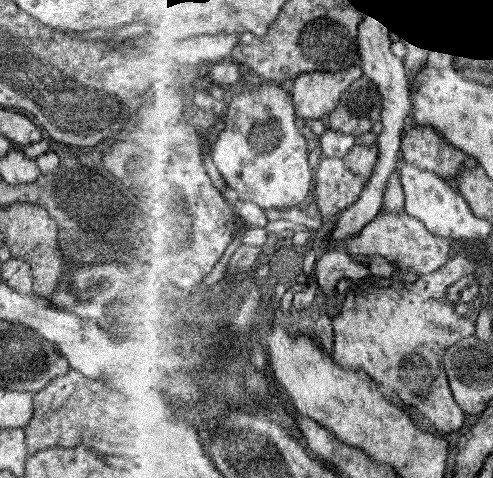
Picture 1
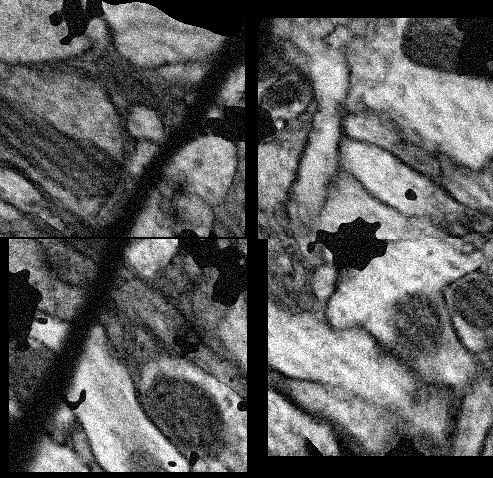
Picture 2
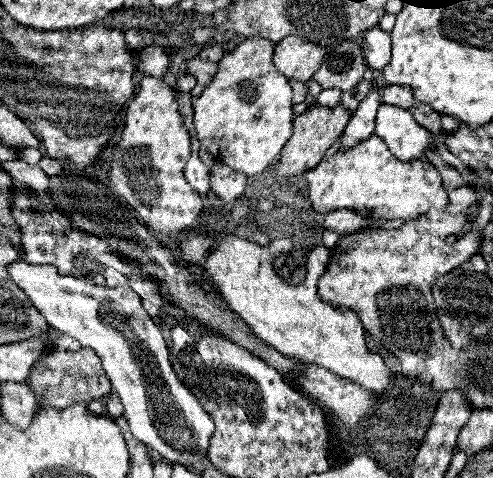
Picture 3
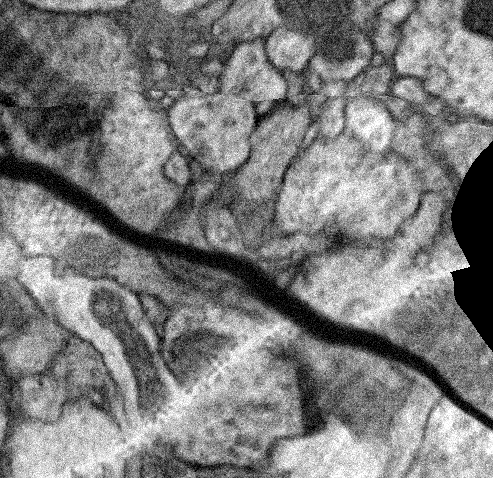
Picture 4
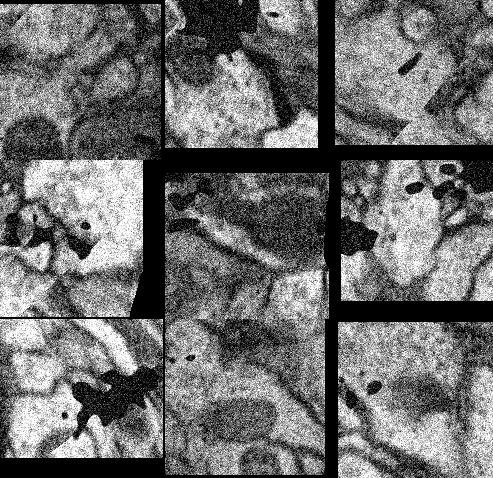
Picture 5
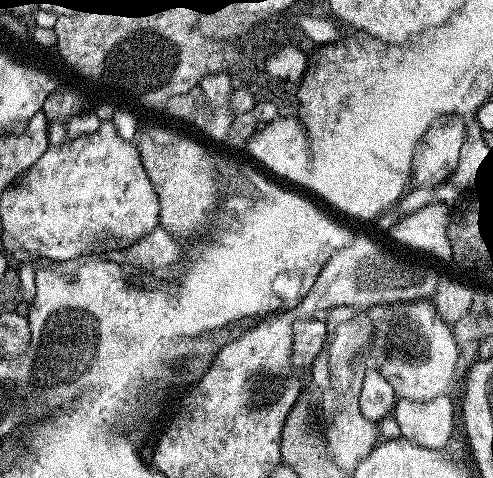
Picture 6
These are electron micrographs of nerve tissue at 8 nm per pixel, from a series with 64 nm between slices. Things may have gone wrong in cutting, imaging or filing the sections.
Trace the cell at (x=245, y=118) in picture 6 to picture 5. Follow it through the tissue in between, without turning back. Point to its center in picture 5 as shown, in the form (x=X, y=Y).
(x=368, y=187)

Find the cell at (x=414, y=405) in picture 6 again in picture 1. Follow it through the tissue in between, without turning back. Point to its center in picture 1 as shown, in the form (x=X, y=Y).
(x=6, y=453)

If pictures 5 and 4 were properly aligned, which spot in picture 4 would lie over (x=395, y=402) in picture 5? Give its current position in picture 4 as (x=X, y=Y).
(x=39, y=129)

